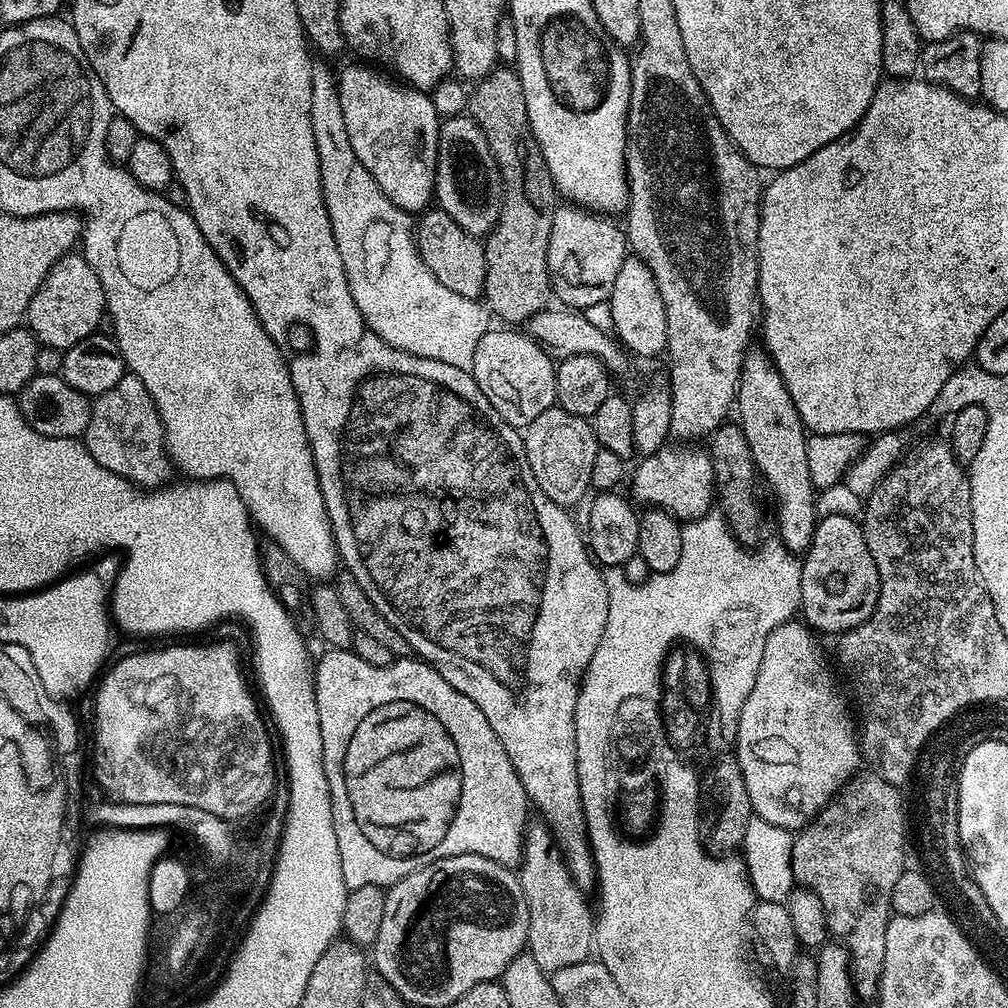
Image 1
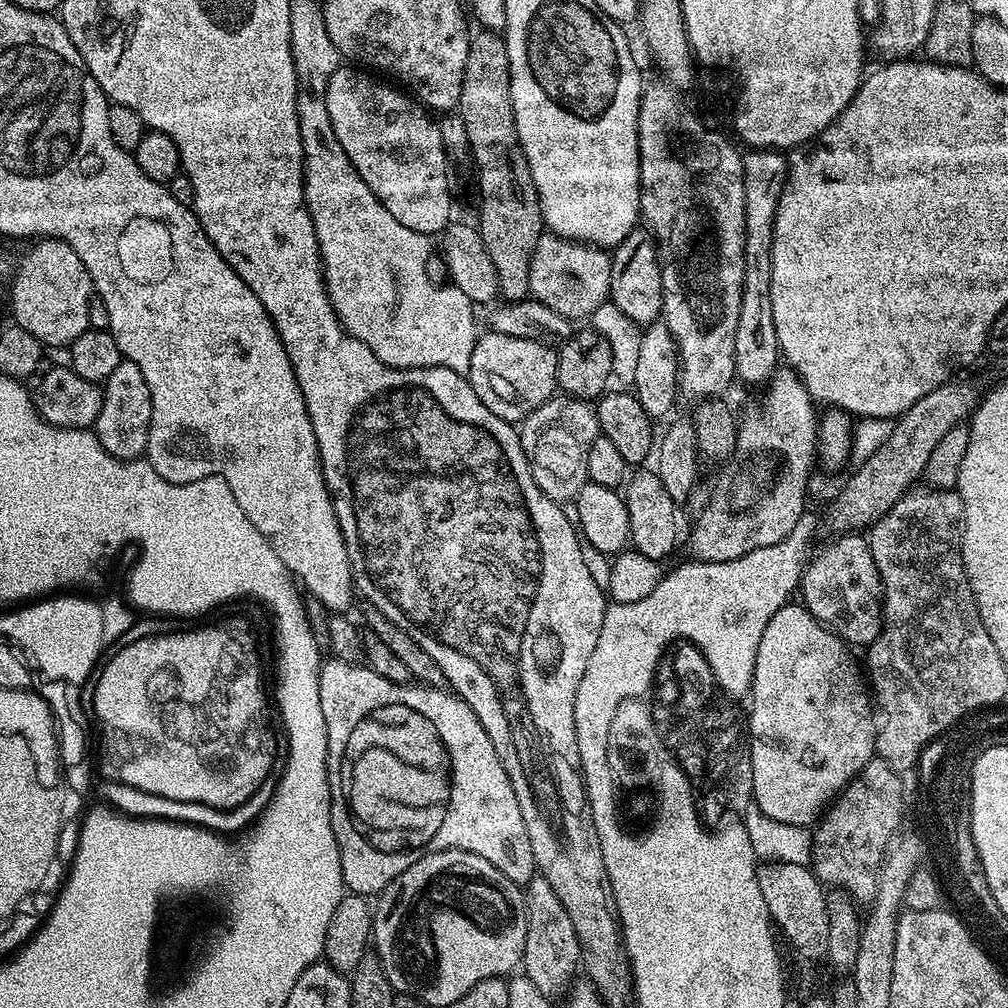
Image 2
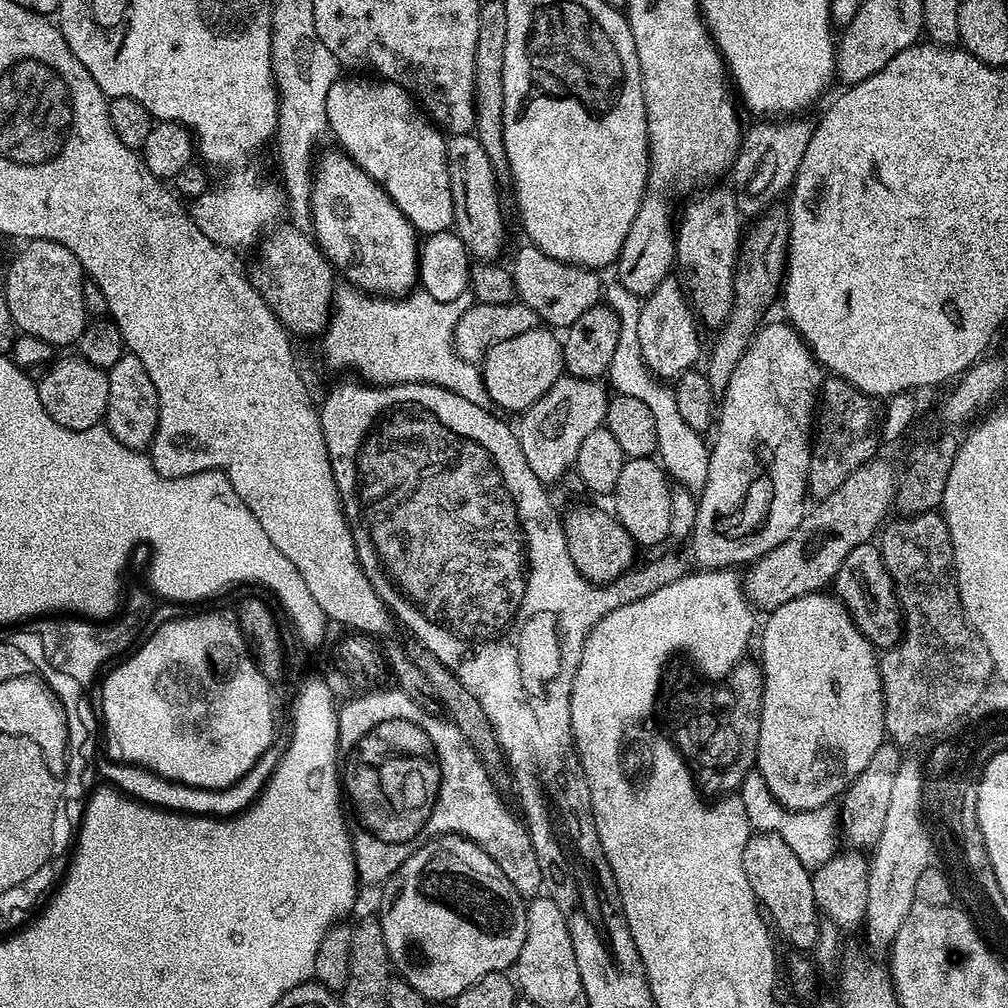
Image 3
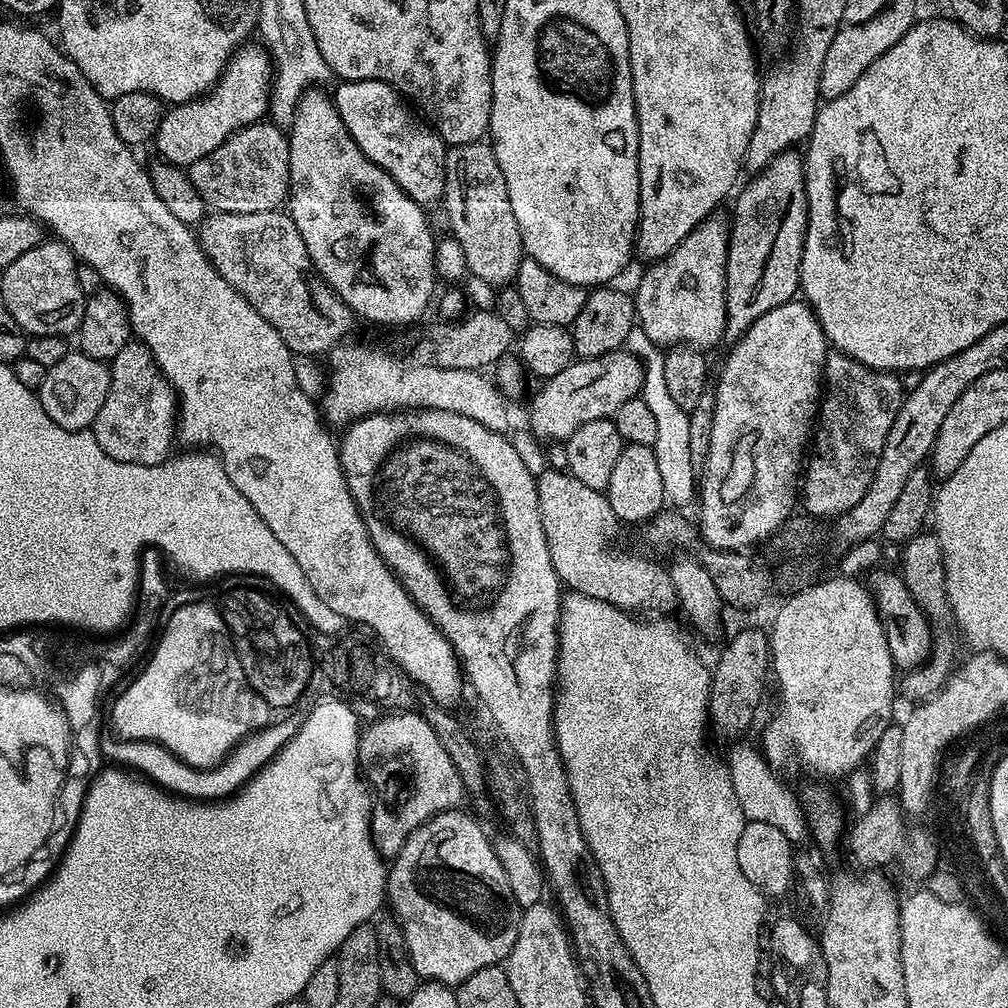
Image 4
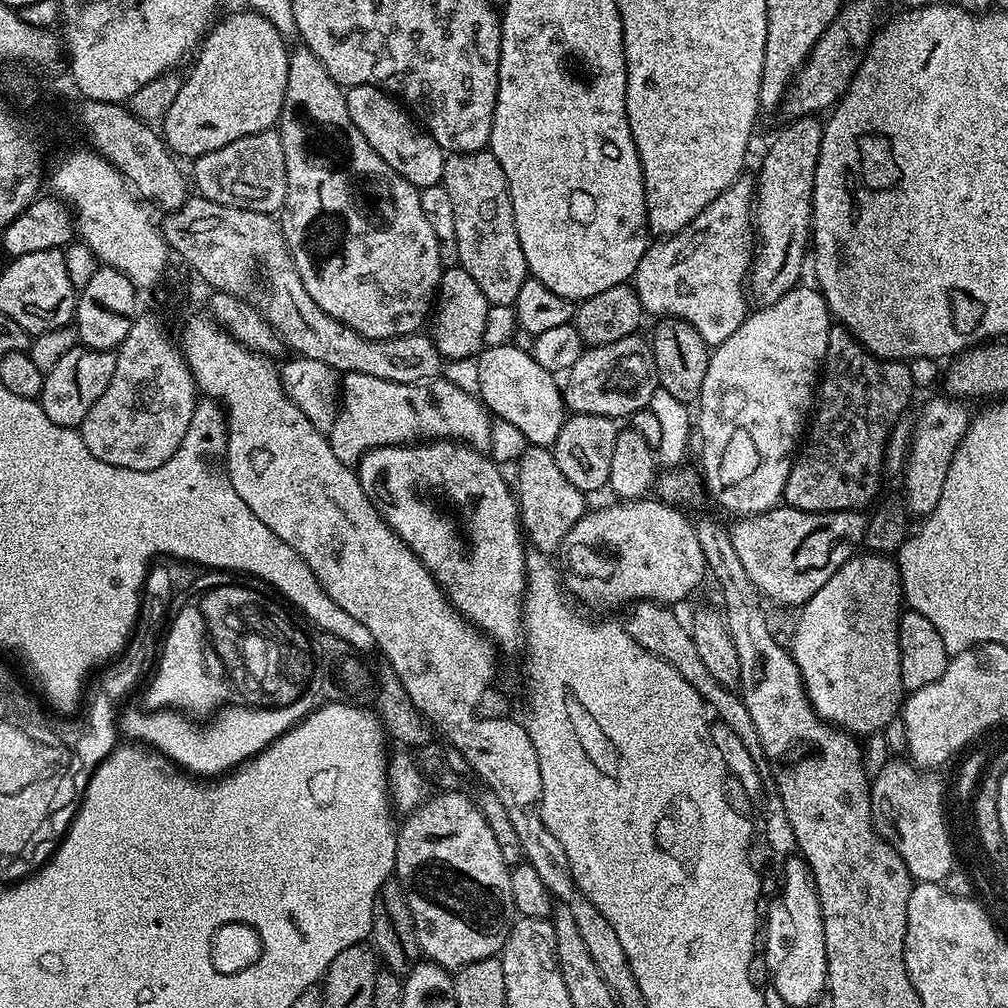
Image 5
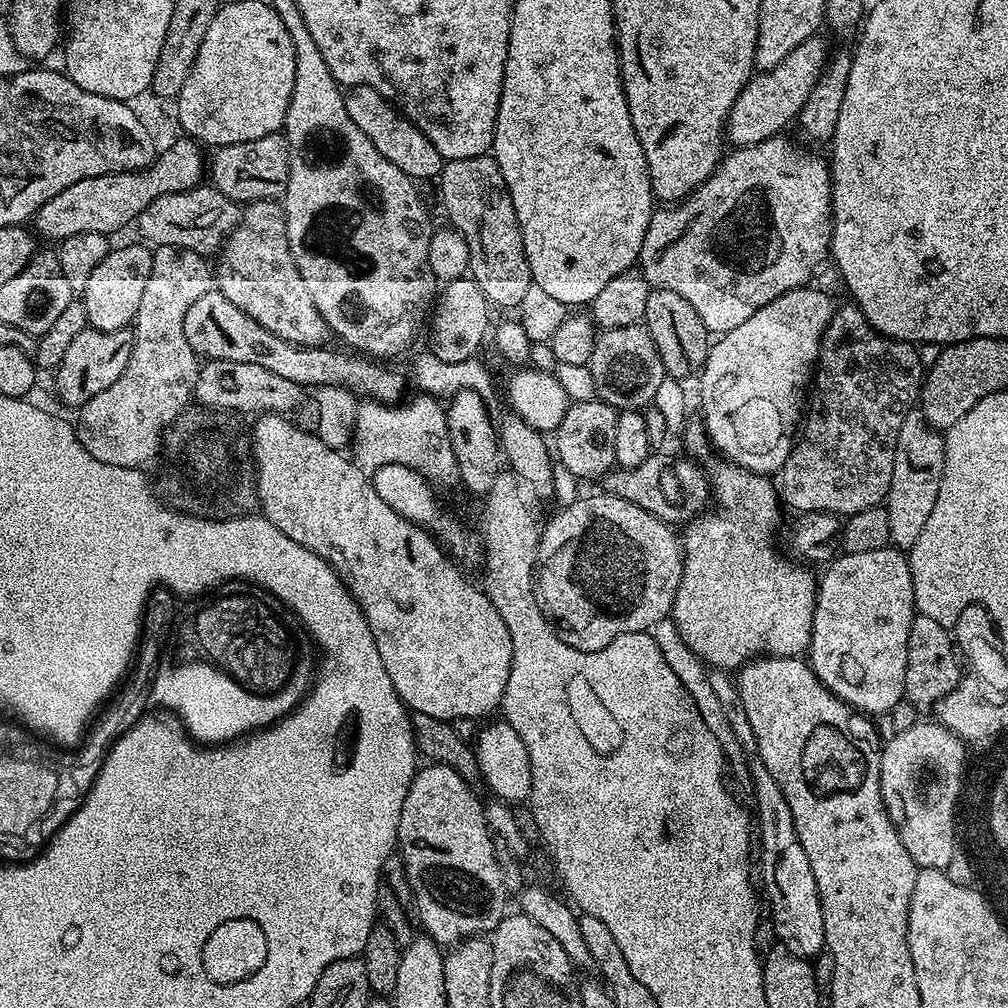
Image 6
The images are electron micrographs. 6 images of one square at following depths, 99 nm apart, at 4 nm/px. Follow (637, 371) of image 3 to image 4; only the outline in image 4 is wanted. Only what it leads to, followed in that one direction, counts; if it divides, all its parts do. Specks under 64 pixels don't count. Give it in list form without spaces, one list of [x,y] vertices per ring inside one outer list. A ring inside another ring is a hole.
[[[648,350],[648,351],[652,351],[652,352],[648,352],[646,354],[643,353],[643,356],[642,356],[642,363],[643,363],[643,366],[644,366],[644,385],[642,386],[642,390],[640,391],[640,396],[646,402],[646,407],[649,408],[649,410],[651,410],[652,413],[654,413],[656,429],[658,429],[658,438],[656,439],[656,441],[654,441],[652,443],[651,448],[654,450],[654,454],[658,458],[658,470],[661,474],[661,477],[662,477],[662,490],[664,491],[665,501],[667,501],[667,503],[669,505],[671,505],[671,507],[673,509],[684,510],[684,507],[686,507],[687,504],[691,502],[691,500],[692,500],[692,503],[693,503],[693,501],[695,501],[697,499],[697,496],[698,496],[698,464],[697,464],[697,461],[696,461],[696,464],[695,464],[694,461],[692,461],[692,419],[693,419],[693,417],[686,410],[682,410],[682,406],[676,405],[674,403],[674,397],[672,397],[670,395],[670,390],[666,386],[666,374],[664,373],[664,358],[663,358],[663,355],[661,355],[661,353],[659,351],[656,351],[656,350]]]

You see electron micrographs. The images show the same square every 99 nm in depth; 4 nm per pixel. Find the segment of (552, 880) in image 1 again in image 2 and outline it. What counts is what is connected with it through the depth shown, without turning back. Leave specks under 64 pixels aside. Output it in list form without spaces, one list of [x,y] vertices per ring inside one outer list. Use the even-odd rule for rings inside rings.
[[[537,874],[523,889],[524,905],[526,906],[526,946],[522,972],[550,998],[556,998],[560,991],[573,983],[572,975],[578,972],[582,964],[578,934],[570,914],[566,914],[566,906],[558,902],[558,894],[554,894],[554,886]]]

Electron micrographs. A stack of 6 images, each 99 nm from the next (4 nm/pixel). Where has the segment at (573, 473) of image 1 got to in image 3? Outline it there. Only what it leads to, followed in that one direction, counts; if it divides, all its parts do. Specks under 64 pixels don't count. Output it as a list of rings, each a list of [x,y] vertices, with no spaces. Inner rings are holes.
[[[565,374],[558,378],[558,382],[554,382],[554,386],[550,386],[550,390],[546,390],[546,394],[542,394],[542,398],[538,398],[538,402],[531,404],[519,417],[518,435],[522,454],[526,454],[530,470],[534,470],[534,474],[544,485],[552,486],[552,483],[560,482],[575,465],[576,451],[578,446],[582,446],[582,438],[587,438],[593,430],[598,430],[603,425],[609,399],[609,389],[600,380],[580,380],[577,376]]]

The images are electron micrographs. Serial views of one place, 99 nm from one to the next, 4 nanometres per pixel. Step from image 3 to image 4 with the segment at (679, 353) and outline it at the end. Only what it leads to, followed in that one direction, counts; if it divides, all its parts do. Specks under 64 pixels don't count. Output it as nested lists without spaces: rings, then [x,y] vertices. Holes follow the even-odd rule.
[[[713,214],[708,217],[707,220],[701,222],[701,224],[683,240],[676,247],[676,249],[671,252],[671,254],[664,260],[657,260],[651,265],[652,268],[644,277],[640,280],[640,285],[637,286],[636,292],[634,291],[634,299],[636,302],[636,318],[638,321],[639,331],[644,331],[644,336],[649,340],[649,345],[660,346],[656,344],[664,344],[663,346],[691,346],[697,350],[709,350],[716,343],[721,343],[724,340],[724,327],[726,326],[726,278],[724,277],[724,267],[726,266],[726,258],[728,257],[728,230],[730,224],[727,219],[724,220],[720,217],[720,214]]]

